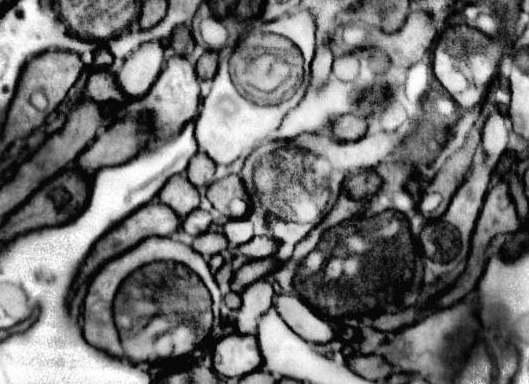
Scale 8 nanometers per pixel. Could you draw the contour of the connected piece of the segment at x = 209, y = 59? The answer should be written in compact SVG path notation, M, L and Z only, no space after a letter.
M212 50L204 52L196 64L196 72L202 80L212 78L216 74L216 68L218 68L218 52L212 52Z

